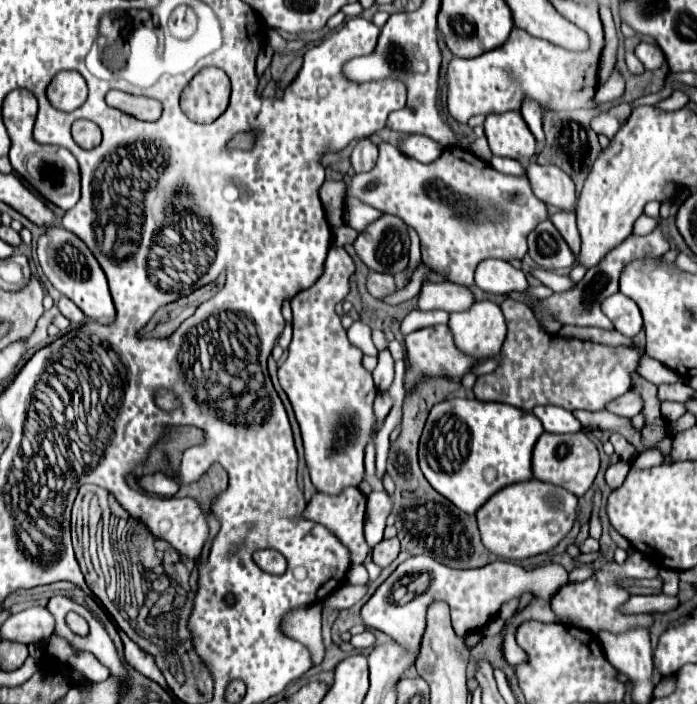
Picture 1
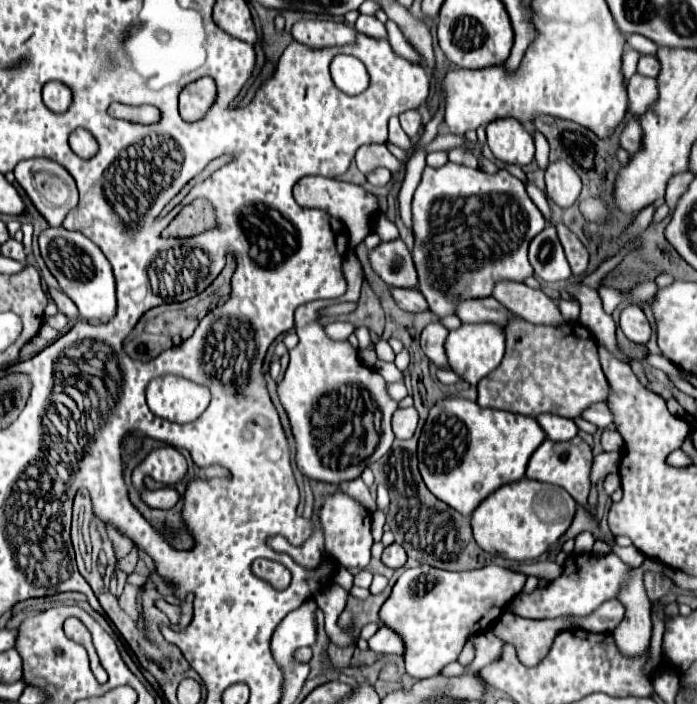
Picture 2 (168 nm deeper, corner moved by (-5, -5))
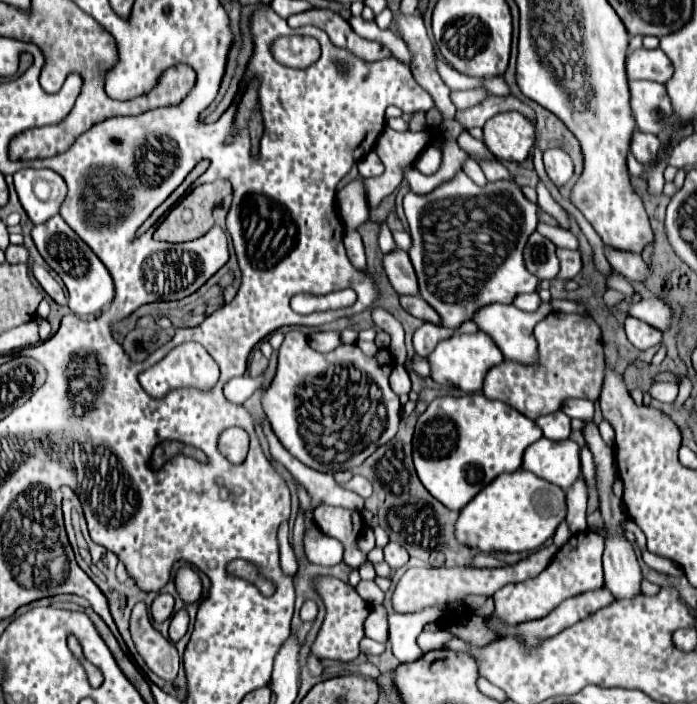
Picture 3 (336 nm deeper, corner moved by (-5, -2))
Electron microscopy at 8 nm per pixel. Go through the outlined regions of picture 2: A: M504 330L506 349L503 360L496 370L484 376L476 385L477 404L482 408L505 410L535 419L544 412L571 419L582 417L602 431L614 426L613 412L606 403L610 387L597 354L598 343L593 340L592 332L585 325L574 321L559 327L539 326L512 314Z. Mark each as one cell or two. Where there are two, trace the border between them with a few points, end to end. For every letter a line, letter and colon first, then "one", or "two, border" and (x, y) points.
A: two, border (605, 402), (592, 403), (581, 416)

